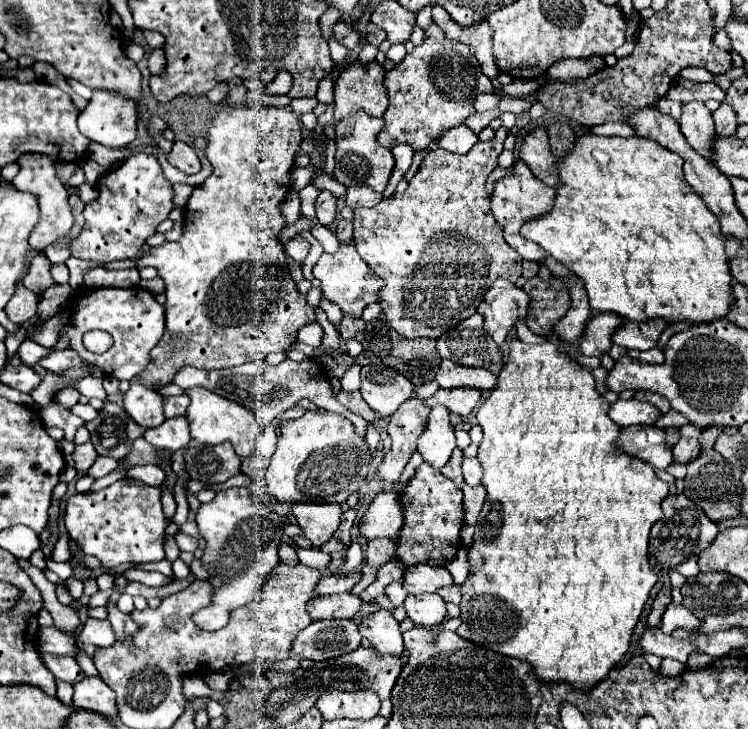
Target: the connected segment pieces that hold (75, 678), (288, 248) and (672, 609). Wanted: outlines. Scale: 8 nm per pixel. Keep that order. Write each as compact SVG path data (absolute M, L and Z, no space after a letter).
M41 654L41 662L45 662L45 668L61 682L81 682L83 680L83 672L77 664L75 658L71 656L53 656L53 654Z
M295 236L285 244L285 254L291 256L293 260L297 260L297 262L303 262L305 256L309 254L309 242L301 236Z
M669 604L667 610L665 610L665 614L663 614L663 620L661 620L661 630L665 634L671 634L677 628L697 630L697 628L701 628L701 620L695 614L691 614L685 606Z

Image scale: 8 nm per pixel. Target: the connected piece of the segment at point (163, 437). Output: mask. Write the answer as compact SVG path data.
M185 416L183 418L169 418L161 426L145 430L143 438L157 448L165 448L165 450L175 452L179 448L185 448L189 442L189 422Z

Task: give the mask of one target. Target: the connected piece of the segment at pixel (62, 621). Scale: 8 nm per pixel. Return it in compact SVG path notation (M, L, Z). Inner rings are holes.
M19 560L19 566L29 574L29 578L33 580L33 584L39 588L39 592L43 596L43 608L51 614L51 618L55 622L55 628L61 630L61 632L75 632L77 626L81 624L79 614L71 606L63 606L63 604L57 602L55 584L49 582L45 578L45 574L39 568L35 568L31 562Z

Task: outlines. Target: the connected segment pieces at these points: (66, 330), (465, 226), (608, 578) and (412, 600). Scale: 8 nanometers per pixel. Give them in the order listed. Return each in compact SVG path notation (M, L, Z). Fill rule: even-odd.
M97 288L89 294L73 298L73 304L67 308L67 322L59 328L59 334L65 334L69 340L69 348L79 352L85 366L81 368L69 368L63 372L57 372L61 382L57 382L57 392L67 388L69 384L75 384L79 378L91 376L91 366L99 368L105 376L113 376L117 380L131 380L139 372L145 370L149 364L149 352L151 348L161 340L165 330L165 310L163 306L153 298L151 292L143 288ZM87 330L107 330L113 336L113 346L105 354L91 354L85 350L81 338Z
M499 128L493 140L479 140L473 150L463 156L441 148L431 150L403 194L393 194L373 208L355 210L353 242L373 274L385 280L379 304L387 322L403 338L439 338L451 330L451 326L457 326L477 312L477 306L493 280L505 278L517 282L521 278L523 258L505 242L503 228L489 210L489 194L485 190L489 174L497 168L497 156L503 152L507 134L507 128Z
M549 336L545 344L525 344L519 338L509 340L509 360L497 376L497 388L485 400L485 404L477 412L477 422L483 428L483 442L479 446L477 460L483 466L481 484L487 490L485 504L477 516L477 530L473 534L473 544L467 552L469 560L469 576L461 584L461 626L457 634L469 642L489 646L493 652L509 658L519 658L531 664L535 676L545 682L565 682L577 690L587 692L595 684L607 678L607 674L623 660L625 652L629 650L633 628L639 622L643 606L651 594L651 588L657 582L647 558L647 542L649 530L655 520L661 518L661 502L669 494L667 484L655 476L653 466L643 460L629 458L623 452L617 452L615 440L619 436L619 426L607 416L609 402L595 390L595 378L591 376L589 368L579 366L573 356L569 354L571 344L563 342L557 336ZM559 346L565 346L567 352L559 352Z
M429 592L409 594L403 606L405 606L407 618L413 620L415 626L423 626L423 628L439 626L447 616L445 602L439 594L429 594Z

